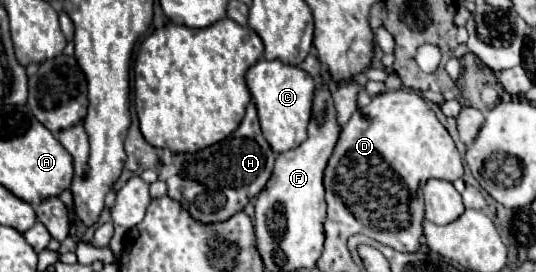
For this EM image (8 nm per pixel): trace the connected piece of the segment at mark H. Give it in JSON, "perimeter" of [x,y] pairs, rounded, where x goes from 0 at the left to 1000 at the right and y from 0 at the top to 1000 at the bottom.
{"perimeter":[[[466,375],[448,463],[414,522],[403,522],[362,566],[325,566],[317,603],[302,603],[295,654],[313,676],[313,721],[336,743],[366,816],[403,824],[422,816],[440,779],[455,772],[470,721],[478,721],[500,669],[511,610],[511,559],[489,500],[478,397]]]}

